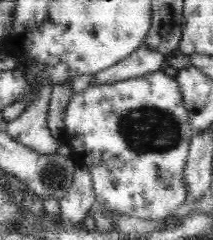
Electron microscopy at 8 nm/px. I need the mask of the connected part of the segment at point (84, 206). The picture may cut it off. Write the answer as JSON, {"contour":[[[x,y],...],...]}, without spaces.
{"contour":[[[76,164],[74,175],[72,175],[72,185],[66,195],[59,200],[62,218],[74,223],[84,221],[94,201],[92,175],[81,164]]]}

